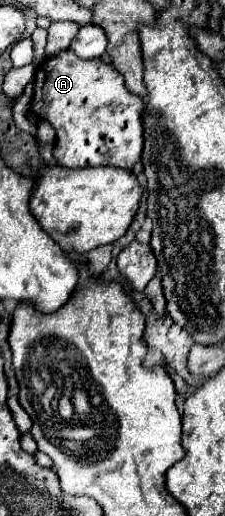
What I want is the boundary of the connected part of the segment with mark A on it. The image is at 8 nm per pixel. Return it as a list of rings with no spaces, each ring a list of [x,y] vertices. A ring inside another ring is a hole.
[[[67,49],[55,57],[43,59],[35,71],[31,111],[55,127],[57,139],[53,157],[61,167],[83,169],[111,165],[127,171],[133,169],[143,151],[141,109],[143,99],[129,93],[121,73],[101,59],[83,61]]]

